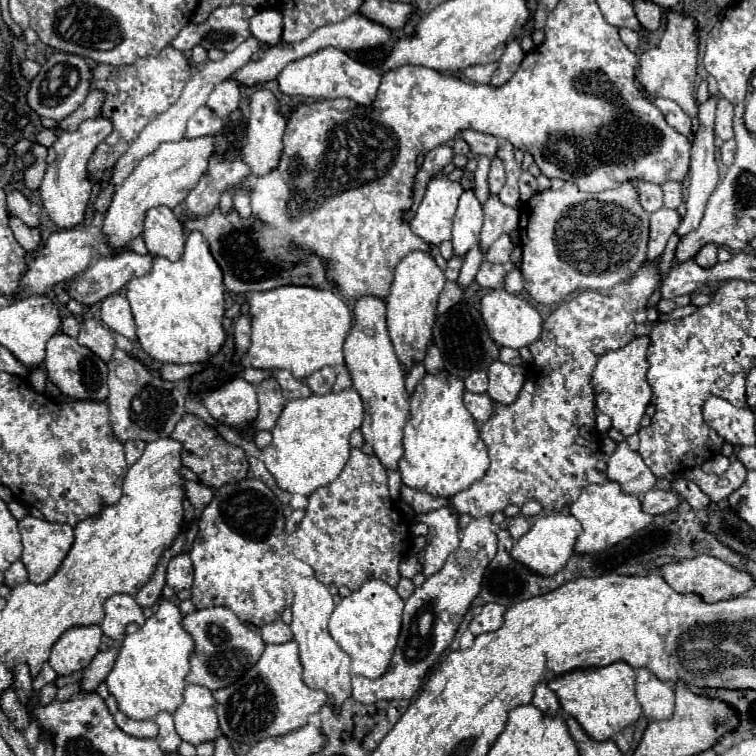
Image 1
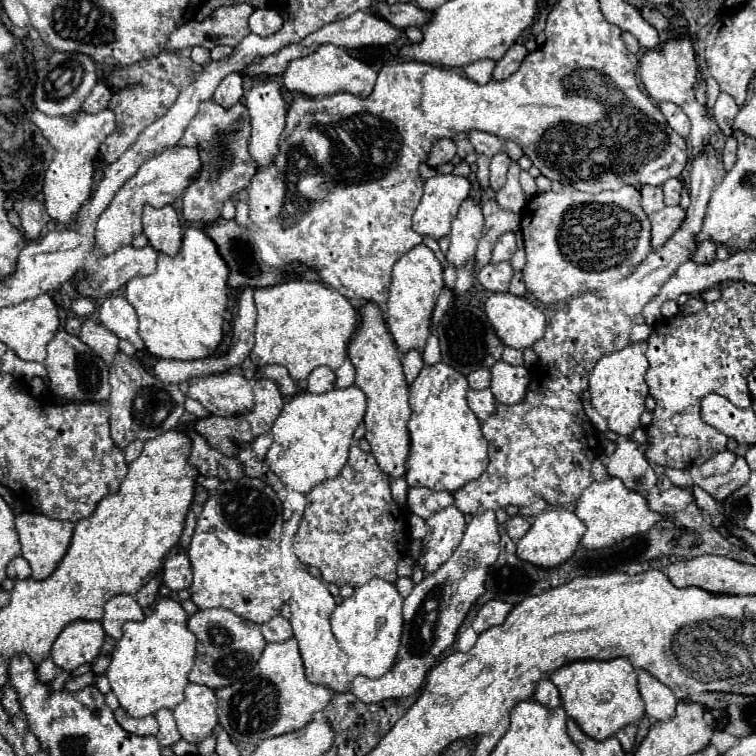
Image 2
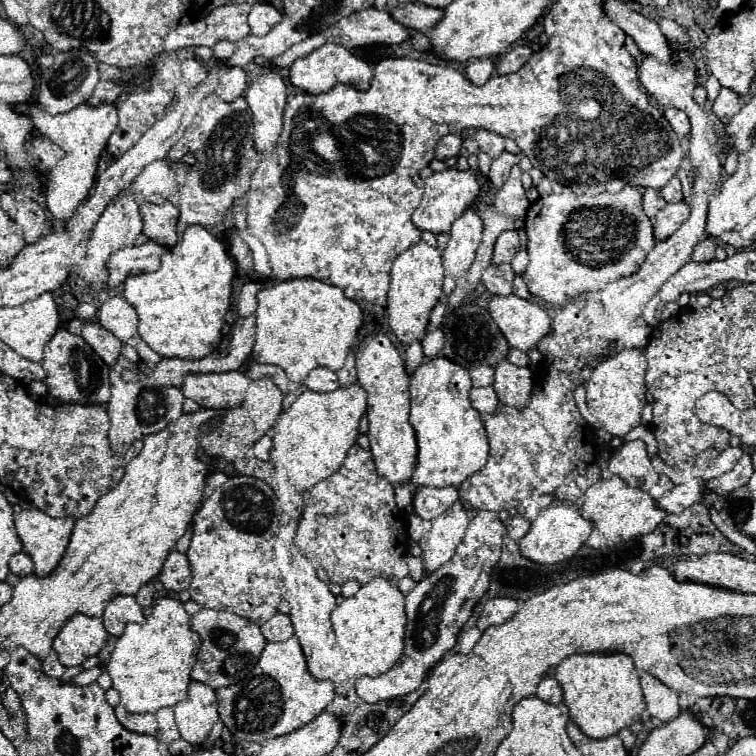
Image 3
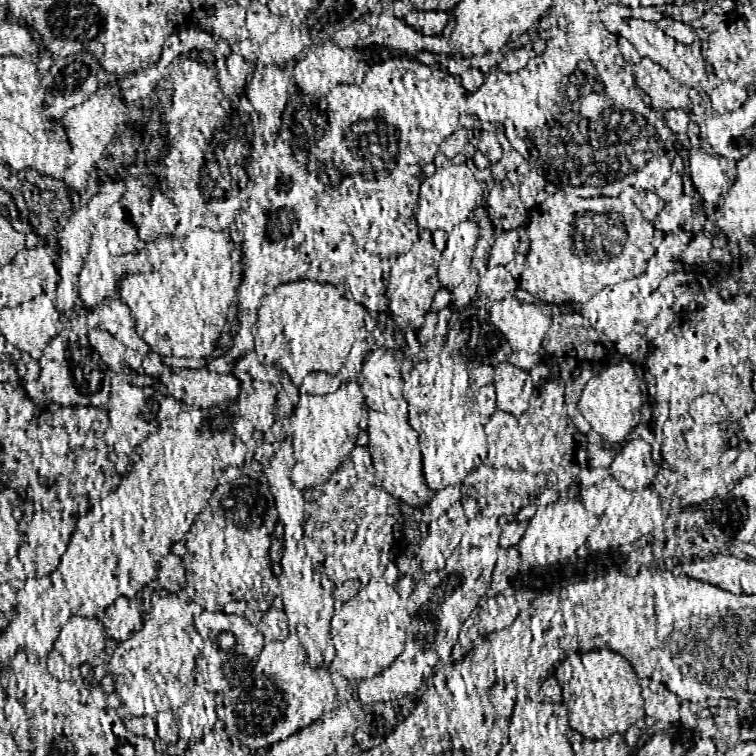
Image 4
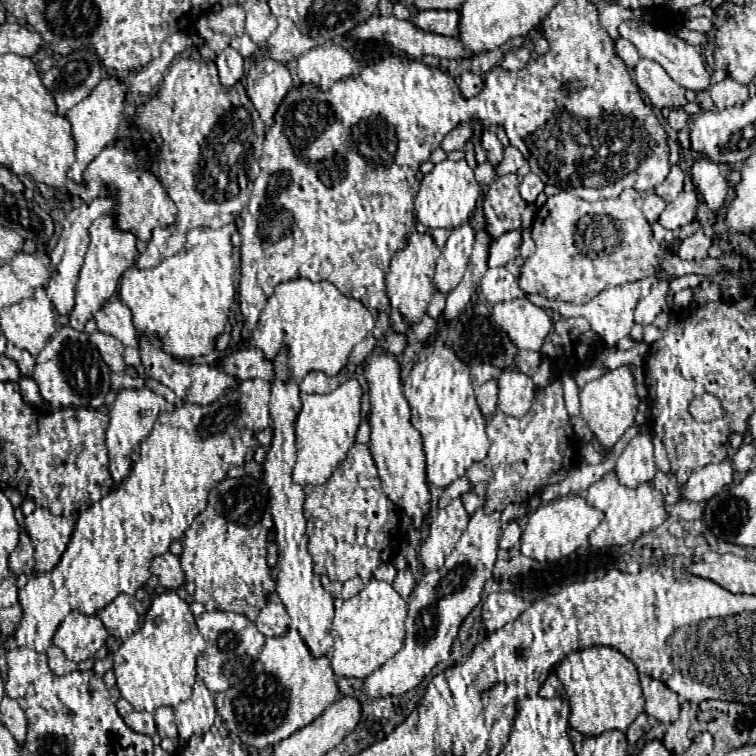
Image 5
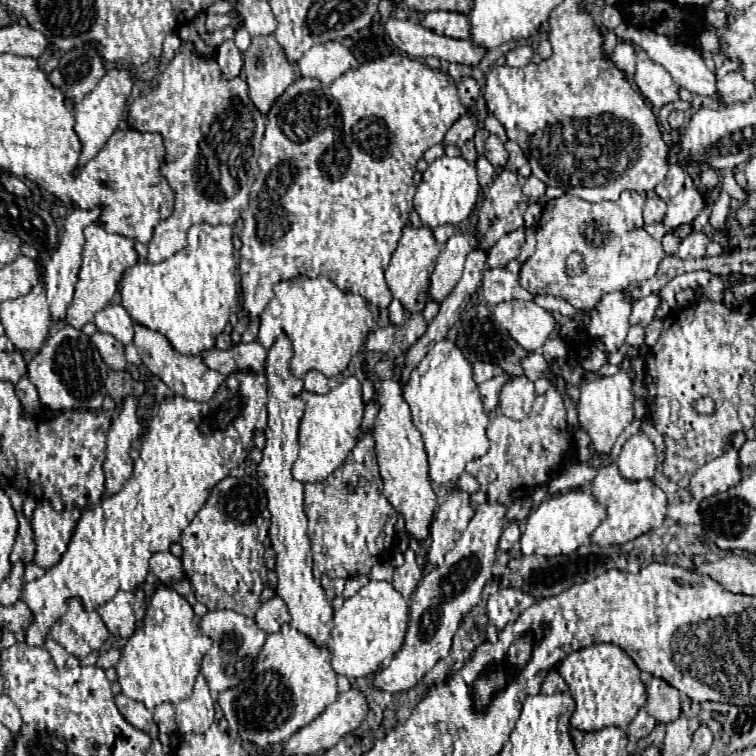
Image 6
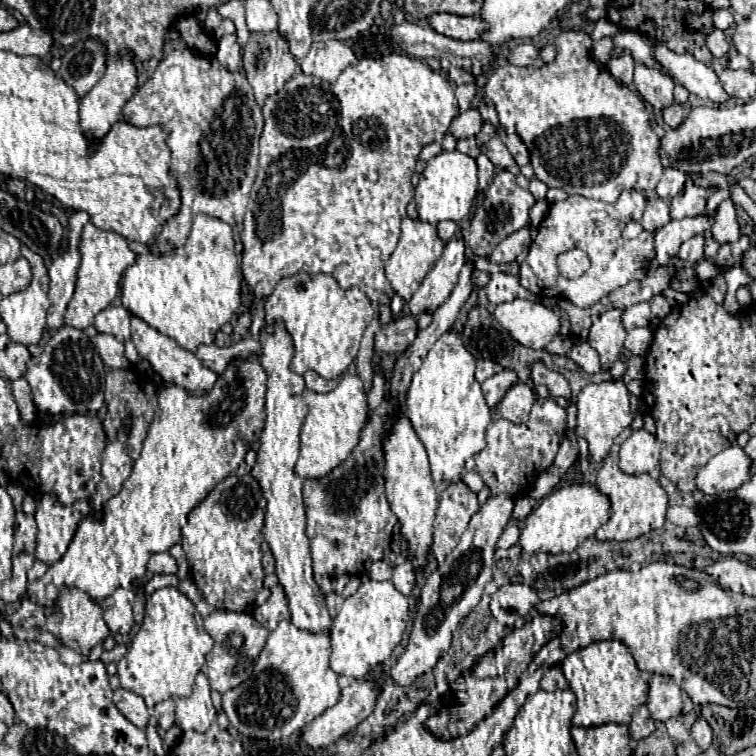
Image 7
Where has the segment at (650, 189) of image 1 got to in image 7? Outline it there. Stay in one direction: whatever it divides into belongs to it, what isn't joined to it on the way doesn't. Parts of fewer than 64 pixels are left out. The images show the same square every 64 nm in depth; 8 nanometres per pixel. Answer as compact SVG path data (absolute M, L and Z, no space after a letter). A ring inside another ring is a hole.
M662 198L648 200L648 206L646 206L642 222L640 222L642 228L648 230L648 232L654 232L654 230L658 230L660 226L664 226L668 222L670 222L670 204Z

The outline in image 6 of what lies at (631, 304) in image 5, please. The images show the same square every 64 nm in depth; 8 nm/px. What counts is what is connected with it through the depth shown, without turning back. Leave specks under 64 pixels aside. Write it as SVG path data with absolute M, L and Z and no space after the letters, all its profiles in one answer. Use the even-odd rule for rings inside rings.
M610 292L592 310L586 310L592 316L590 326L588 326L588 334L590 334L590 338L596 338L596 346L600 350L604 350L604 352L616 352L624 344L624 338L626 338L628 328L630 328L628 326L630 308L632 308L632 304L626 302L626 294L624 292ZM536 296L534 302L536 302L538 306L542 306L544 310L558 312L558 314L562 314L562 316L570 316L570 314L578 312L578 310L574 310L566 300L562 300L562 298L554 298L554 296Z

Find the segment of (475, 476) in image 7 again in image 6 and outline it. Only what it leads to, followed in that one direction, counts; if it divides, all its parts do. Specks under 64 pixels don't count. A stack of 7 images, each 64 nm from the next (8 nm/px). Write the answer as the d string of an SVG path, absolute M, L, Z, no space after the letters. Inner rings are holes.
M464 472L464 474L458 478L456 484L458 484L460 490L464 490L464 492L468 492L468 494L476 494L476 492L480 490L478 480L476 480L472 474L468 474L468 472Z

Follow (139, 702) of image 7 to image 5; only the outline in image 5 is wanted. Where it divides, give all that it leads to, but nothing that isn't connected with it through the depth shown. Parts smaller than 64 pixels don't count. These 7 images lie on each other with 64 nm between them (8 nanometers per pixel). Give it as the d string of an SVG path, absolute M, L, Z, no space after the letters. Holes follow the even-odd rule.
M120 698L116 702L116 706L118 706L120 716L124 718L124 722L132 730L136 730L140 734L146 734L146 736L152 736L156 732L156 724L154 724L154 718L152 718L150 712L138 712L138 710L134 710L132 704L128 700L124 700L124 698Z

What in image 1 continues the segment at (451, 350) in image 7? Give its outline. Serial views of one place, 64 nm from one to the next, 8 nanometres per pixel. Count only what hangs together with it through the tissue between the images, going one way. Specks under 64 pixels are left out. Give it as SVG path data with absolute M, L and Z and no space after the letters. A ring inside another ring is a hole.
M440 370L438 374L426 372L426 376L414 388L414 394L410 396L412 414L404 428L404 456L400 460L400 474L406 486L428 492L432 496L454 496L456 492L466 490L470 484L474 484L486 474L490 464L488 450L476 432L476 420L462 402L462 394L464 394L464 380L446 370Z

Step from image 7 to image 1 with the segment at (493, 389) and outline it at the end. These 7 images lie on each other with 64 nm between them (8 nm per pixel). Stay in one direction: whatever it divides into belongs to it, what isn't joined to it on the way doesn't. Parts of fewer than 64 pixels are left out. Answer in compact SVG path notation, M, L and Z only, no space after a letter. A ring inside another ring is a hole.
M466 392L464 394L464 404L470 410L470 414L474 416L476 422L486 422L494 410L494 400L488 394L474 394L474 392Z

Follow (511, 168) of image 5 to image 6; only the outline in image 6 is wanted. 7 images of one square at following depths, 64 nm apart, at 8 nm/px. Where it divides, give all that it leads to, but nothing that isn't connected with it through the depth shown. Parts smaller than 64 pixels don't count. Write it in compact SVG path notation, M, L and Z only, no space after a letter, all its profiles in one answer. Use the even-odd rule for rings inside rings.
M508 140L506 142L506 150L508 150L508 154L510 154L510 160L508 160L508 170L510 168L514 168L514 170L518 170L518 168L522 168L528 160L526 160L526 156L524 156L524 152L522 152L522 148L514 142L514 140Z

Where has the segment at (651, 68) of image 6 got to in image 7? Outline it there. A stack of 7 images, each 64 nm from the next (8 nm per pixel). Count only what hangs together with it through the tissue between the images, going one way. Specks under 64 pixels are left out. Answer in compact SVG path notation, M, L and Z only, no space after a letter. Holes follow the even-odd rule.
M636 64L634 86L640 92L640 96L644 98L644 102L648 102L654 110L662 110L674 102L674 98L672 98L674 82L662 70Z

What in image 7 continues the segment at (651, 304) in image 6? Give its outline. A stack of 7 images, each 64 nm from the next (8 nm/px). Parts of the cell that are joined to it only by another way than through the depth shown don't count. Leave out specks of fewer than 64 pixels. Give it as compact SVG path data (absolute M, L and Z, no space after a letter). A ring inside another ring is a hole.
M640 302L636 306L630 306L622 312L622 326L624 330L632 330L638 326L650 324L650 302Z

